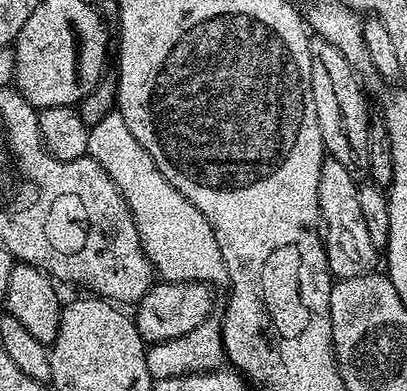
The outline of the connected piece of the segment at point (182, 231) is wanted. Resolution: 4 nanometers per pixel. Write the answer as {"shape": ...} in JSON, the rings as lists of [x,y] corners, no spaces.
{"shape":[[[112,110],[108,116],[103,117],[98,124],[88,128],[88,155],[98,165],[106,169],[106,173],[118,185],[122,197],[128,202],[128,208],[132,210],[132,216],[136,222],[136,228],[140,234],[140,240],[144,246],[144,252],[148,254],[148,260],[153,265],[155,274],[166,283],[206,283],[216,285],[219,279],[225,274],[222,253],[218,249],[218,241],[202,213],[154,165],[154,157],[142,149],[142,145],[130,133],[128,127],[116,127],[118,125],[119,110]]]}

